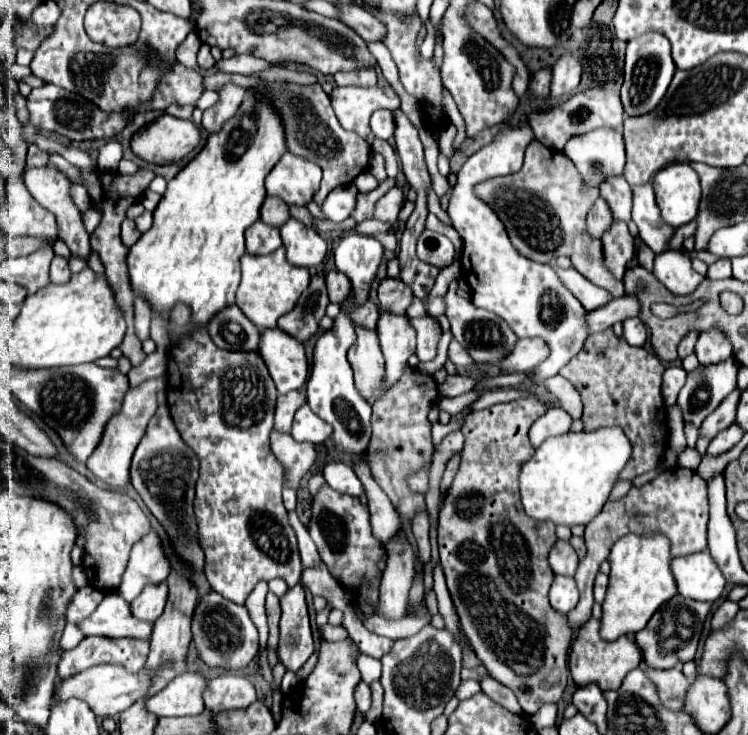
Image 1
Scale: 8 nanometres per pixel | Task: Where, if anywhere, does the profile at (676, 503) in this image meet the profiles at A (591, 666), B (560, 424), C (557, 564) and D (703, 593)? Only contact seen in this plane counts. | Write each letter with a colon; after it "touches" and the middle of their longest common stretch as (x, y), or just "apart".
A: touches (583, 624)
B: apart
C: touches (576, 568)
D: touches (689, 554)

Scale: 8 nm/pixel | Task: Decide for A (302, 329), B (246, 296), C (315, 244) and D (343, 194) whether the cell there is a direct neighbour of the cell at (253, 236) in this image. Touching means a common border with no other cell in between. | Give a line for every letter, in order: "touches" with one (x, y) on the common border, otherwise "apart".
A: apart
B: touches (262, 254)
C: touches (280, 236)
D: apart

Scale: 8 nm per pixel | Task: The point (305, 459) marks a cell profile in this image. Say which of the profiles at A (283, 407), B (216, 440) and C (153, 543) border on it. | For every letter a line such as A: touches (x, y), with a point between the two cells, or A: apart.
A: touches (281, 431)
B: touches (276, 458)
C: apart

